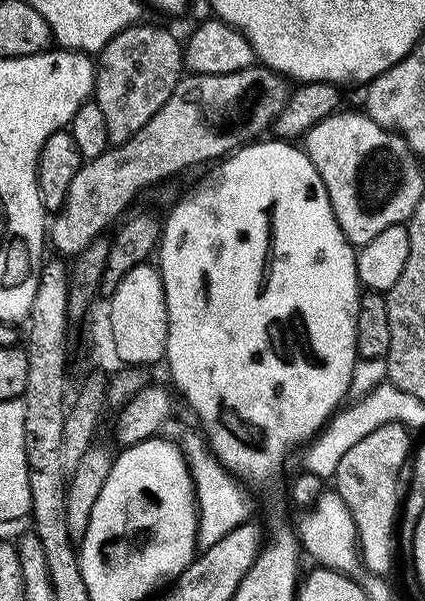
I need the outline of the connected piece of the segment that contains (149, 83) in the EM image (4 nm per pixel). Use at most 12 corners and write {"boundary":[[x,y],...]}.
{"boundary":[[163,26],[97,54],[93,101],[111,146],[137,136],[185,74]]}

